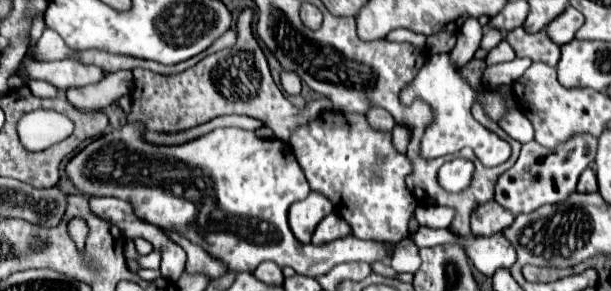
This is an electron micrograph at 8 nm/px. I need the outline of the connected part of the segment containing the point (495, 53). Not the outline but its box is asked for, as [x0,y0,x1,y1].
[485,39,516,66]

